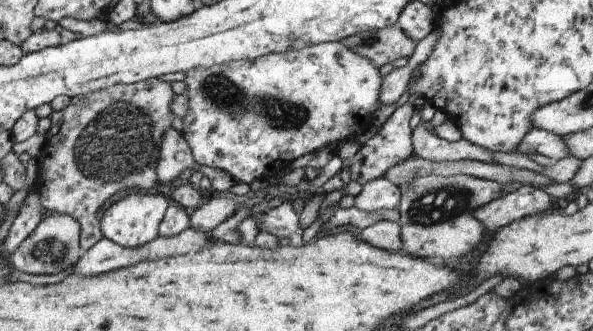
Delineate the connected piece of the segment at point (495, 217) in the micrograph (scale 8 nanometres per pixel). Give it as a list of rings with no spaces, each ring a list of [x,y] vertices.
[[[524,184],[515,192],[502,195],[485,206],[477,208],[473,216],[485,226],[486,230],[499,230],[521,218],[545,213],[555,201],[540,187]]]

